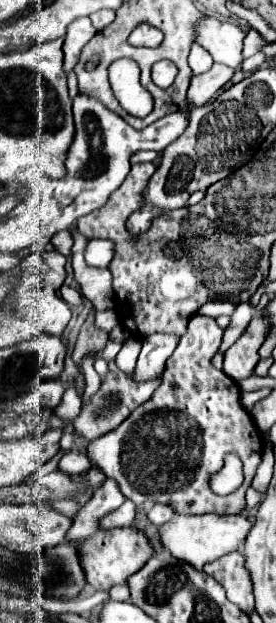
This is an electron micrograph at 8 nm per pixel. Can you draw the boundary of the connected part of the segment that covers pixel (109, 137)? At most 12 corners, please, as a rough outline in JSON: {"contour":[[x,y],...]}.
{"contour":[[191,79],[187,107],[141,131],[99,99],[73,99],[67,175],[47,181],[47,235],[105,205],[137,149],[163,151],[217,91]]}

